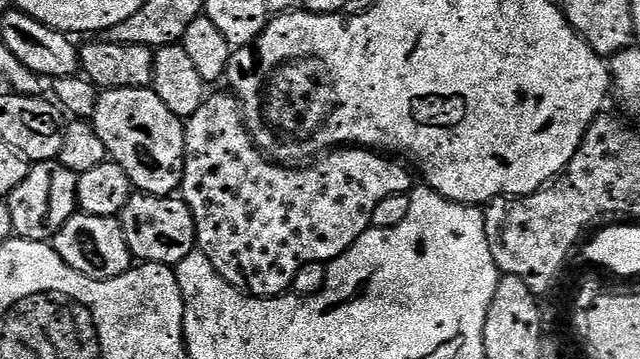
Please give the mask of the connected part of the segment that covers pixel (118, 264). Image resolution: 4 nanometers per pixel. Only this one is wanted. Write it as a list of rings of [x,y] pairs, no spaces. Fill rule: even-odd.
[[[77,211],[75,216],[58,230],[58,234],[50,241],[57,254],[78,274],[86,274],[86,278],[109,280],[126,274],[134,267],[134,257],[126,240],[124,227],[114,216],[99,216]]]

